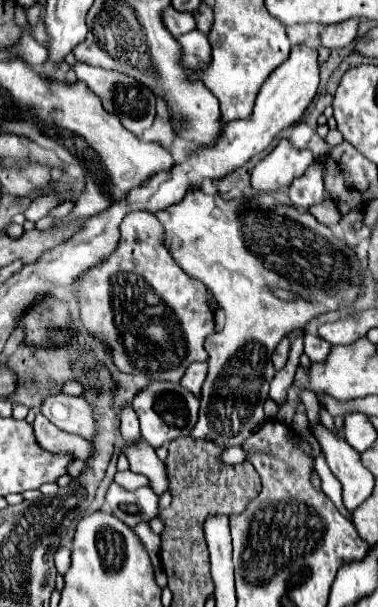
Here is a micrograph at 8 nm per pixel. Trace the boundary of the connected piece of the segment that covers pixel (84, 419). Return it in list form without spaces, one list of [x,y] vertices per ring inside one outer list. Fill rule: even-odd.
[[[56,394],[48,398],[40,412],[58,428],[78,434],[86,440],[96,436],[96,416],[94,406],[84,396],[68,396]]]

